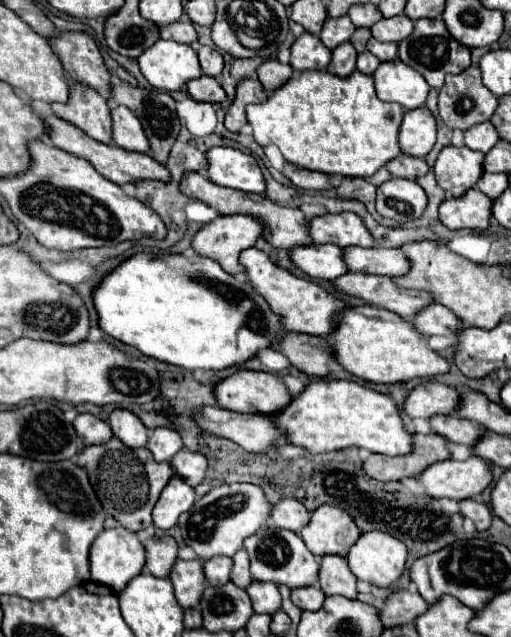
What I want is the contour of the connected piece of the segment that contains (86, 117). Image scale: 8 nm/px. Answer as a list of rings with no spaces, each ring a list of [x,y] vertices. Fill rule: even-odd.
[[[70,81],[70,101],[60,105],[52,103],[52,111],[56,117],[72,123],[80,131],[84,131],[88,137],[112,145],[112,119],[110,109],[106,105],[106,99],[100,97],[100,93],[88,89],[86,85],[80,85],[76,81]]]

